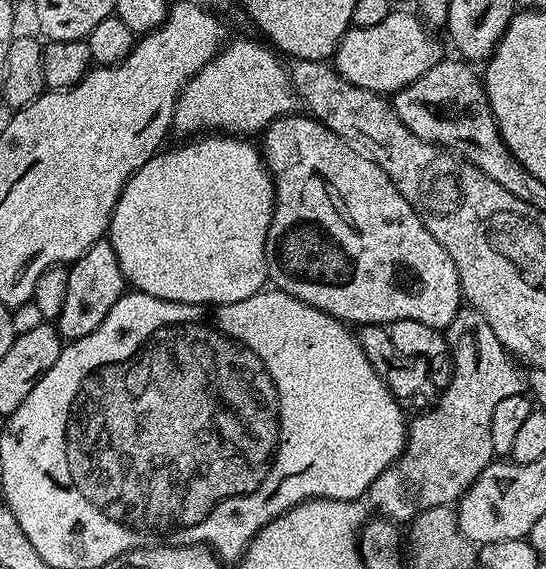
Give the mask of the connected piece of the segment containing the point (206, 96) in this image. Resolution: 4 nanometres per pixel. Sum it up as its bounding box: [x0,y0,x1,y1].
[173,40,297,136]

